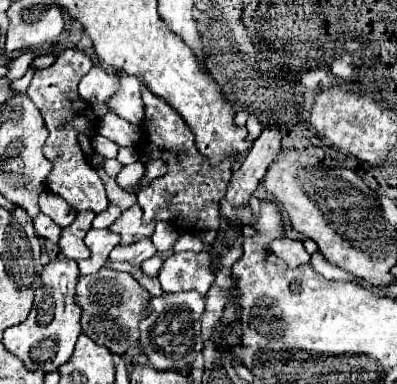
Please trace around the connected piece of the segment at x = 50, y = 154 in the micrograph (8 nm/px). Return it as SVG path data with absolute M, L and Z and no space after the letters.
M65 50L63 54L59 54L57 62L51 68L35 72L35 76L27 88L27 96L39 108L39 112L49 128L49 138L47 138L43 150L45 150L45 158L53 164L53 172L47 180L47 188L51 188L51 192L65 198L75 210L91 210L91 212L99 214L109 206L109 200L105 194L105 184L99 178L97 170L93 166L89 166L87 158L81 152L81 146L77 142L79 132L91 134L97 124L97 118L95 118L91 106L87 102L83 102L77 94L77 84L79 84L81 76L85 76L91 68L93 68L93 62L85 52Z

